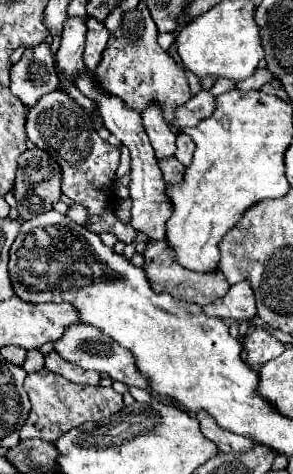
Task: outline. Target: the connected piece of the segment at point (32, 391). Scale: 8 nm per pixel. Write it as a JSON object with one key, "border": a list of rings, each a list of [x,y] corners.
{"border":[[[49,370],[29,374],[25,378],[23,386],[25,386],[29,400],[31,400],[31,414],[19,432],[21,440],[41,438],[41,440],[53,442],[53,440],[61,438],[65,432],[83,426],[85,422],[111,418],[113,414],[117,414],[123,408],[123,396],[117,394],[113,388],[73,384],[73,382],[65,380],[63,376],[53,374]]]}

